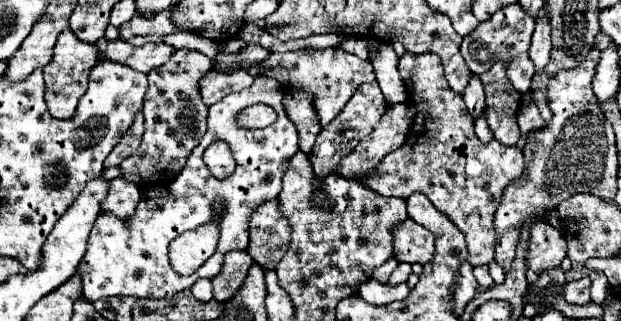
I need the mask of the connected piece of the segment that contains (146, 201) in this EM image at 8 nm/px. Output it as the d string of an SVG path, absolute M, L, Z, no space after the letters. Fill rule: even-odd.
M258 77L254 87L248 87L244 91L240 91L240 93L232 93L232 95L224 97L220 103L214 103L210 107L210 113L208 113L208 131L206 131L206 135L202 137L202 141L194 149L194 153L188 157L188 163L186 163L184 171L180 171L180 175L174 181L170 181L168 185L152 183L152 191L148 191L148 193L146 193L146 189L142 189L138 209L128 219L118 219L112 213L102 213L100 219L96 219L96 223L92 227L90 241L88 241L88 253L86 253L84 261L80 263L80 265L84 265L84 293L86 293L86 299L90 303L94 303L94 301L98 301L102 297L114 297L114 295L132 295L132 297L138 297L138 299L152 299L152 297L154 299L172 299L176 293L180 293L184 289L190 289L202 277L204 279L216 277L220 273L222 265L224 265L222 259L224 259L226 253L230 253L230 251L244 251L248 247L250 215L264 201L272 201L272 199L278 197L278 193L282 189L282 175L288 169L288 159L292 159L292 155L298 151L298 131L296 131L296 125L288 119L288 115L284 111L282 97L284 97L284 89L282 89L280 83L276 83L270 77ZM256 103L270 105L276 111L276 115L278 115L276 121L272 125L264 127L264 129L240 127L236 123L240 111L250 107L250 105L256 105ZM214 141L226 141L230 145L234 157L236 157L236 169L226 179L216 179L210 173L210 169L204 165L204 161L202 161L202 155L204 155L206 147L212 145ZM216 197L222 197L228 203L226 215L220 221L222 223L222 233L220 233L218 249L194 275L182 277L168 263L168 245L170 245L172 239L176 239L184 231L196 229L196 227L200 227L204 223L208 223L210 215L212 215L212 201Z

